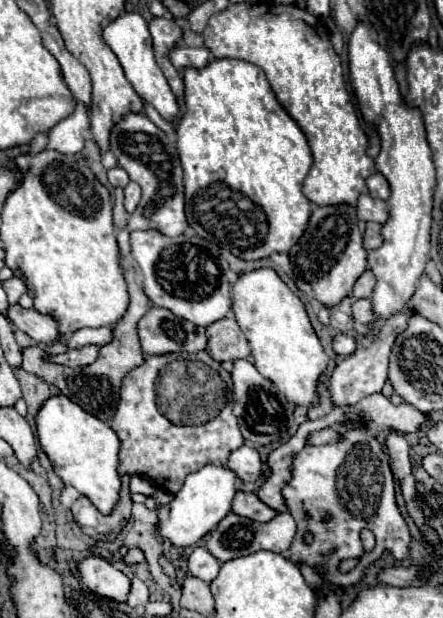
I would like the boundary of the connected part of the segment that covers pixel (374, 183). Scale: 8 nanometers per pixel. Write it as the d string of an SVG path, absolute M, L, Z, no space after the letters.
M382 173L370 175L366 179L366 185L368 185L372 197L382 197L382 199L388 199L390 197L390 185L388 185L388 181L386 181L386 177Z

